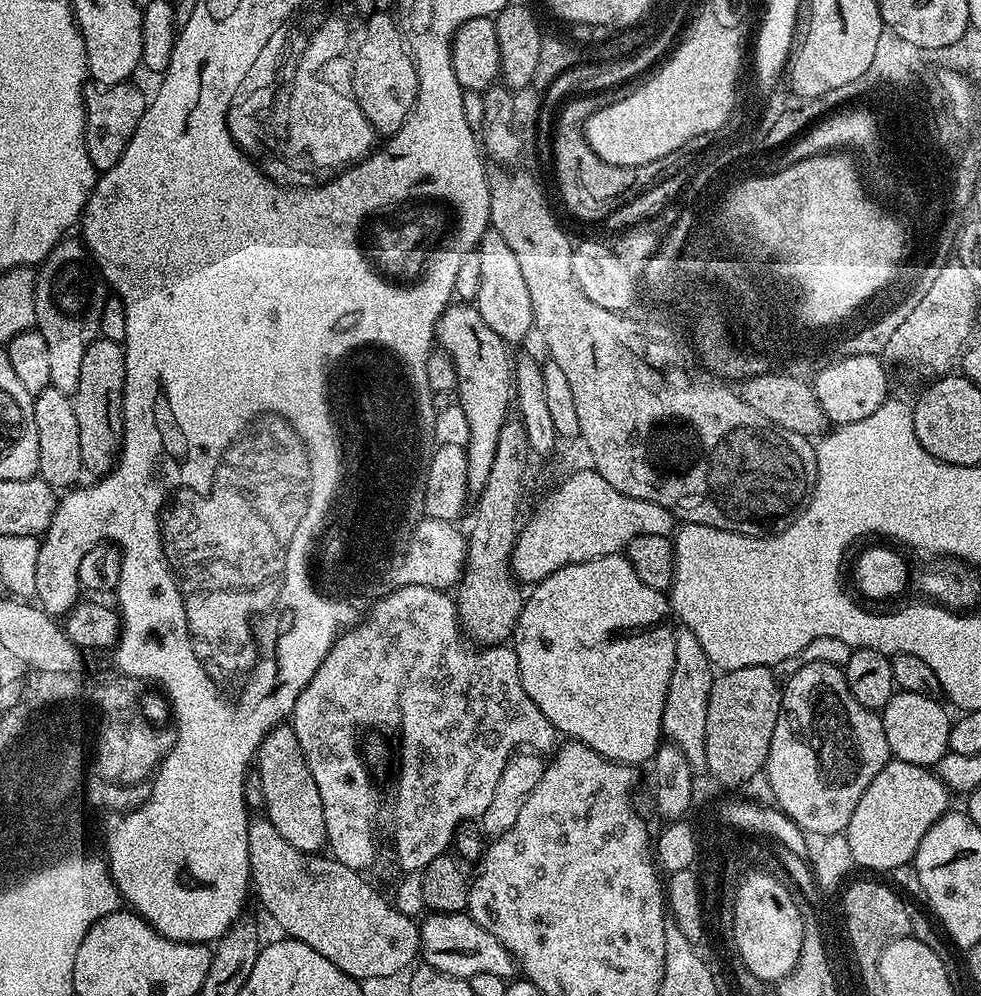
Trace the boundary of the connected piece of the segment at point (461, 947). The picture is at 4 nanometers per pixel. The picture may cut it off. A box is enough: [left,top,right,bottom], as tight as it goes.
[419,912,517,978]

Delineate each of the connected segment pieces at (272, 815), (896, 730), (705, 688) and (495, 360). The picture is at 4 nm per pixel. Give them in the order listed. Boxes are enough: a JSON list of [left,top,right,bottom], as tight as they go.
[[254,726,328,853],[879,691,952,766],[662,626,714,774],[435,302,514,494]]

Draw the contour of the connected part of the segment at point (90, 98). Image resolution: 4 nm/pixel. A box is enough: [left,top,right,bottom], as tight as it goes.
[84,82,149,173]

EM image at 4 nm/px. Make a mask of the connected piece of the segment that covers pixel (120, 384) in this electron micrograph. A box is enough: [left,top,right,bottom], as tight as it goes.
[71,338,126,478]

